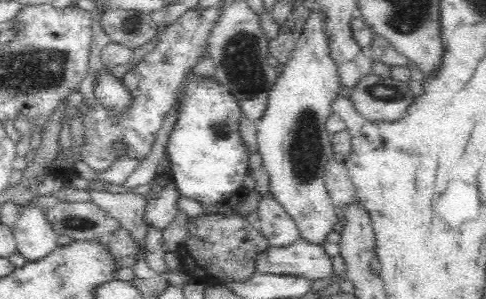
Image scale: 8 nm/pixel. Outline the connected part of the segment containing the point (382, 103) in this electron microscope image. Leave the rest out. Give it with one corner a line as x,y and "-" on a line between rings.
371,75
351,94
351,99
361,116
372,121
396,123
404,120
418,97
409,83

